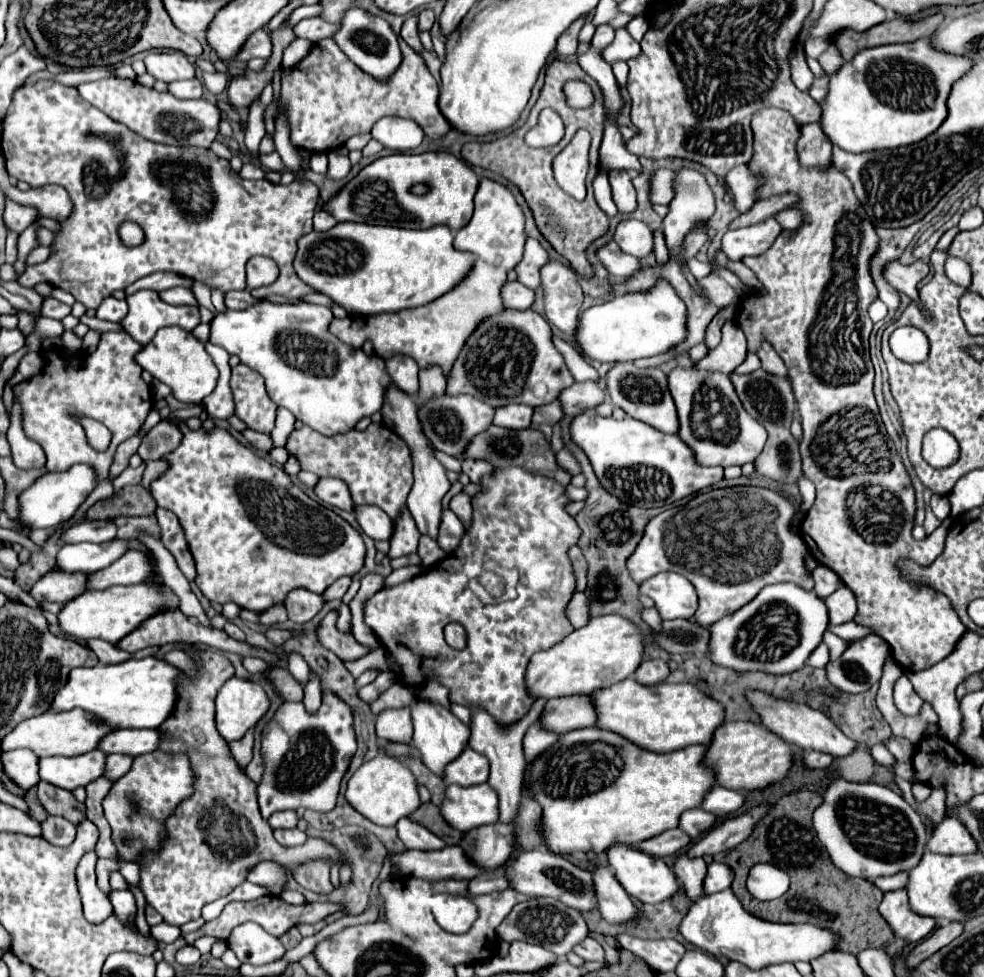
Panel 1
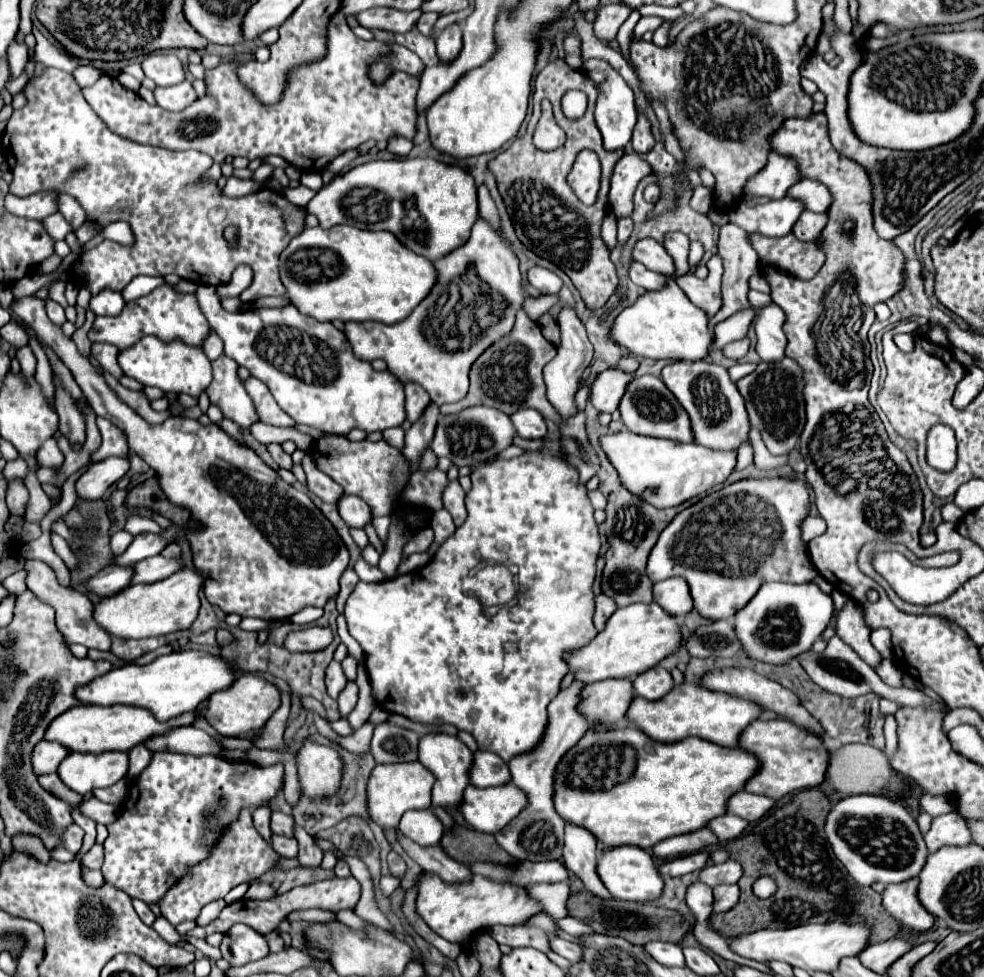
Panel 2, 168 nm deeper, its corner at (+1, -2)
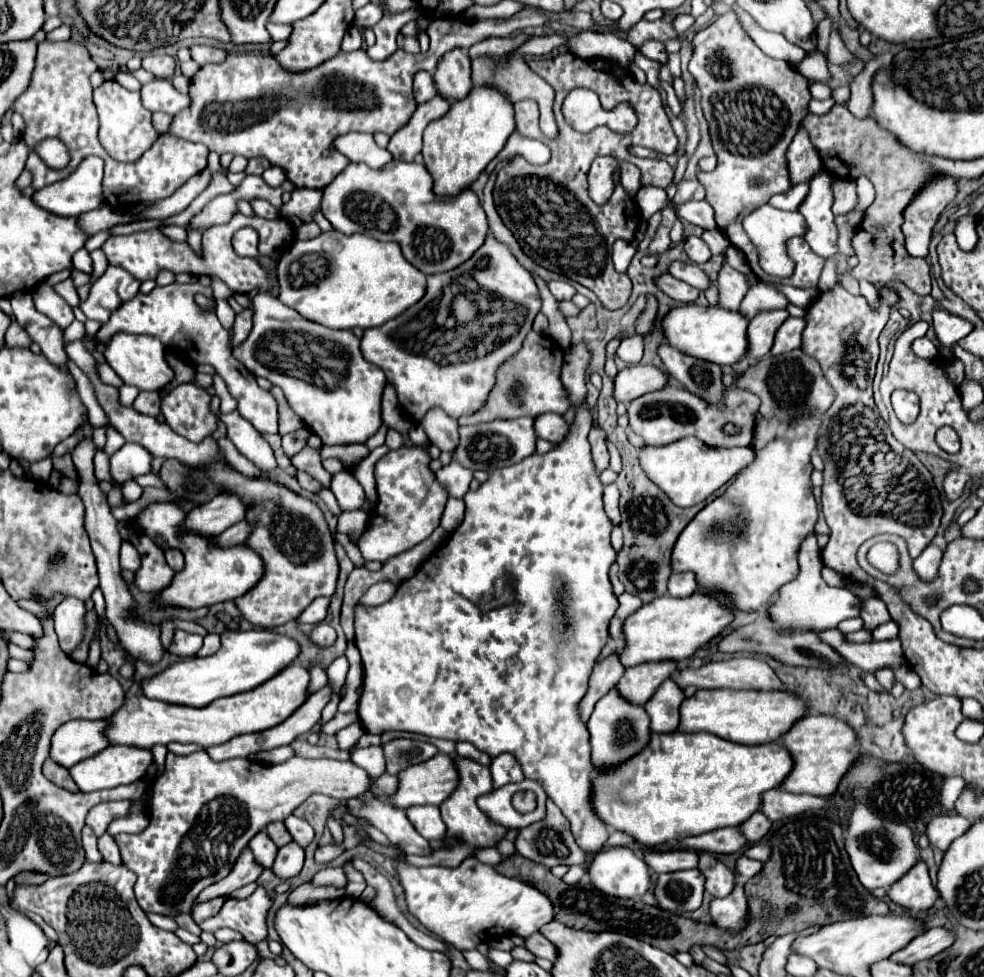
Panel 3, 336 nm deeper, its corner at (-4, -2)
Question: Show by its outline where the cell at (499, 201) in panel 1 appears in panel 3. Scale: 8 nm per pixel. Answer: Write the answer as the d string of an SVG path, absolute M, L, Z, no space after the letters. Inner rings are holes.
M489 233L485 243L475 251L471 259L467 259L465 263L461 263L451 271L429 275L427 293L421 301L417 301L397 319L391 319L381 327L365 329L361 337L361 353L365 361L385 371L387 381L395 385L399 405L407 417L419 421L427 413L427 409L441 407L443 411L447 411L447 415L459 419L461 415L475 413L479 407L483 407L487 399L487 391L491 391L495 383L495 367L499 367L499 363L503 363L507 355L519 351L539 309L541 309L541 299L529 271L519 265L519 261L513 257L513 253L505 243L497 241L493 233ZM461 293L465 297L469 293L479 295L479 303L477 303L479 311L477 317L469 315L471 321L467 321L467 317L453 315L451 311L453 299Z

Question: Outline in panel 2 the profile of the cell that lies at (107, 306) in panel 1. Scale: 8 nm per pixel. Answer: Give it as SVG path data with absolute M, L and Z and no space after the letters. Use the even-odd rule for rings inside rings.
M102 289L98 295L90 299L88 309L98 317L98 315L118 315L124 307L124 299L120 291L110 291Z

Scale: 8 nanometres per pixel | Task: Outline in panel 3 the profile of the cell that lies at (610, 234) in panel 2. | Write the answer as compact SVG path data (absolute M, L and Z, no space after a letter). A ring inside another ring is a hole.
M617 239L615 245L613 245L613 265L617 271L627 271L633 255L637 251L625 241L625 239Z

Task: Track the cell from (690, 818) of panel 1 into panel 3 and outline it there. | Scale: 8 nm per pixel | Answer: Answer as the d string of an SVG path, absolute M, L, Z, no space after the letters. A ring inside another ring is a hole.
M753 813L745 823L739 825L739 831L743 833L743 837L749 841L749 843L757 843L765 837L765 833L769 831L771 827L771 821L763 815L763 813Z

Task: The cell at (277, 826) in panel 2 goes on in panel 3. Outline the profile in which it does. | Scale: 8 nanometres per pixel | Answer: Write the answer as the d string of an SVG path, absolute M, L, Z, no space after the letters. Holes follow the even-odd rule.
M281 821L267 825L267 833L271 833L271 839L275 841L277 847L283 847L287 841L291 841L291 835L289 835L289 831L285 831L285 825Z

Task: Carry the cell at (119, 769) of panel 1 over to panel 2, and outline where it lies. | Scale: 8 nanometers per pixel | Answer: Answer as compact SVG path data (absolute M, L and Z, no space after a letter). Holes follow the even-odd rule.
M138 745L128 751L129 768L128 777L136 779L140 775L140 771L144 771L146 766L150 763L152 752L144 745Z

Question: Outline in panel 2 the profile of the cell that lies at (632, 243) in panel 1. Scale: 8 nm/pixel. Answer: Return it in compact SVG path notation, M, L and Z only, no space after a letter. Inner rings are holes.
M642 239L642 241L638 241L638 245L632 249L632 253L634 253L634 259L638 263L646 265L648 269L652 269L656 273L662 273L662 275L668 275L668 277L674 277L674 273L676 273L674 259L654 239Z

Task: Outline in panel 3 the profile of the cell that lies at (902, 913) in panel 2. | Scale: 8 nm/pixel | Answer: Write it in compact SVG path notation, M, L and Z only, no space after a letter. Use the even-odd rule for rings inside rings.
M919 861L907 875L903 875L889 889L889 899L895 905L907 909L911 915L929 911L935 905L937 897L939 893L931 883L925 861Z

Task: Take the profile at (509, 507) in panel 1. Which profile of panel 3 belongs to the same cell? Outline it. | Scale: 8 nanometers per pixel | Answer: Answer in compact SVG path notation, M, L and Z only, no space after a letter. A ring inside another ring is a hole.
M581 341L565 351L563 367L561 367L561 383L567 391L567 399L571 403L571 409L575 411L573 423L569 425L569 433L561 443L557 443L549 453L545 455L529 455L527 459L511 465L511 467L501 467L489 473L489 479L479 485L477 491L469 491L463 501L465 501L465 519L457 527L457 531L451 533L451 537L435 551L431 557L419 567L419 571L411 577L399 583L395 595L377 607L369 607L363 603L355 605L355 645L361 651L363 657L363 669L365 669L365 679L363 679L363 691L359 699L359 721L367 731L375 733L385 733L385 731L413 731L421 733L427 737L441 737L441 739L455 739L455 741L469 741L473 743L479 751L485 751L489 757L495 757L503 751L511 753L517 763L523 769L523 775L527 779L539 781L541 787L547 791L547 795L559 805L563 815L571 823L571 833L577 841L577 845L587 853L597 853L605 847L609 831L603 821L599 821L593 811L591 811L591 747L589 747L589 731L585 723L581 723L577 715L577 703L579 697L585 695L587 691L587 679L591 673L591 667L595 665L597 655L605 647L609 639L609 621L611 615L615 615L617 597L613 595L611 583L609 583L609 567L615 561L615 549L611 547L609 535L611 535L611 521L605 515L603 509L603 485L599 481L599 475L595 473L593 461L591 461L591 451L589 451L589 441L587 435L591 431L591 411L587 407L587 371L589 371L589 361L591 353L587 349L587 343ZM497 575L509 575L513 579L513 591L507 591L503 597L495 597L494 581Z

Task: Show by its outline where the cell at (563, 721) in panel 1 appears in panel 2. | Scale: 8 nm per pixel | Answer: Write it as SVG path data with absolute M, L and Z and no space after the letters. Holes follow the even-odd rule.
M606 679L598 683L586 685L582 691L582 703L580 709L588 717L588 723L622 723L626 719L626 711L634 699L634 687L632 679Z

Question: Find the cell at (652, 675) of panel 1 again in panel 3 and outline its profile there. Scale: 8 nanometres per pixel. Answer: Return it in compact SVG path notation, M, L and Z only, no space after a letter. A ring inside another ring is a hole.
M669 677L665 679L655 695L643 705L647 715L651 717L651 731L655 733L673 733L679 723L679 705L683 701L681 687Z

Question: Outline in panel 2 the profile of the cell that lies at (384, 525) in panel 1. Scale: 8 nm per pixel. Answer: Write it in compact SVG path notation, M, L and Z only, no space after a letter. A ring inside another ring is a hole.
M342 495L342 499L338 499L338 513L346 525L358 529L364 529L364 525L372 521L370 507L356 495Z

